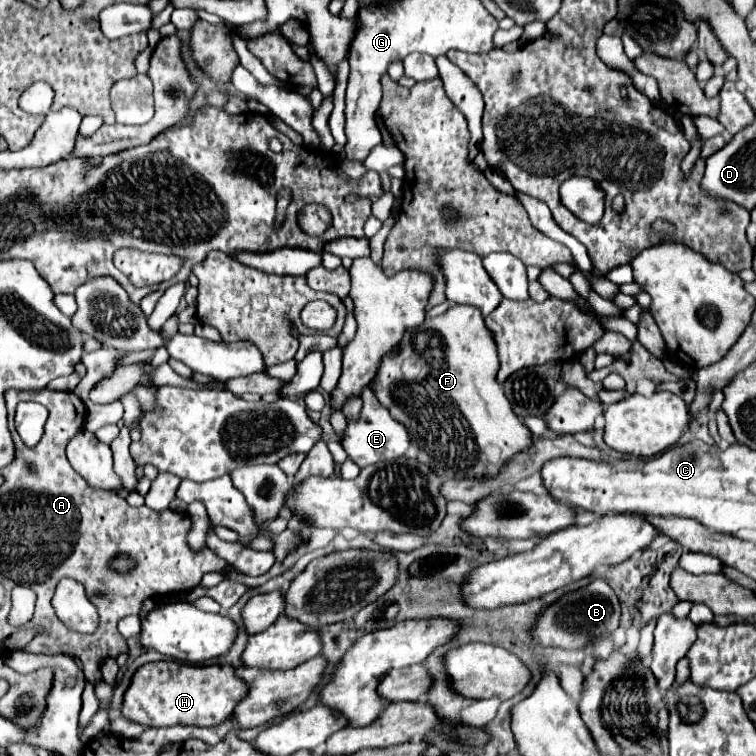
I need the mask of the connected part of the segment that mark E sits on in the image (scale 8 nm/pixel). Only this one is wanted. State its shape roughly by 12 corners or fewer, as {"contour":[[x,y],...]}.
{"contour":[[363,389],[343,447],[361,469],[403,457],[409,433]]}

